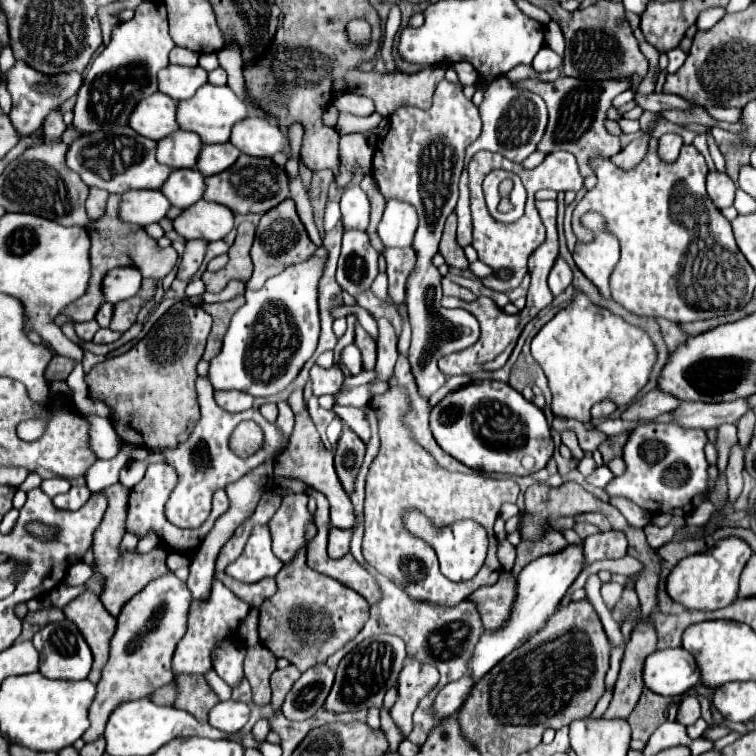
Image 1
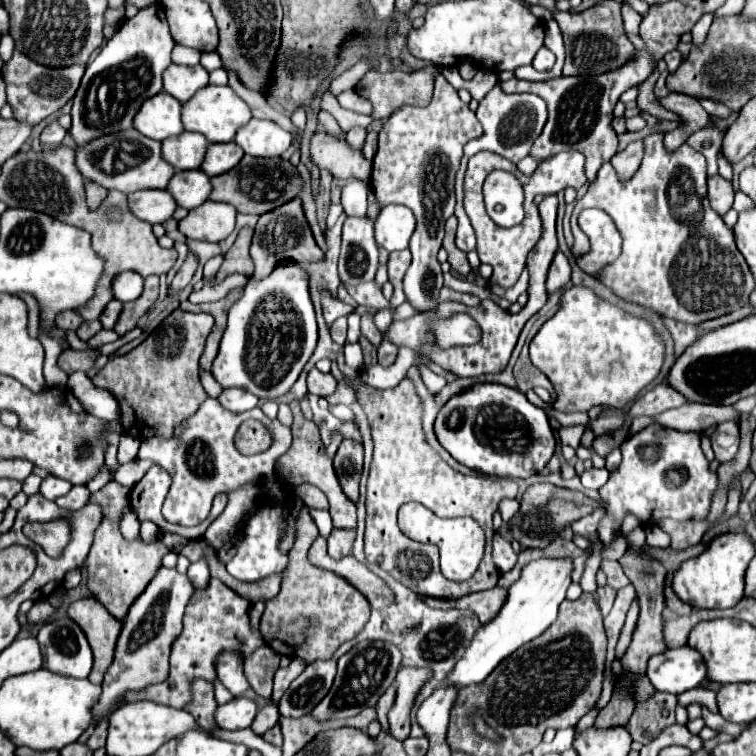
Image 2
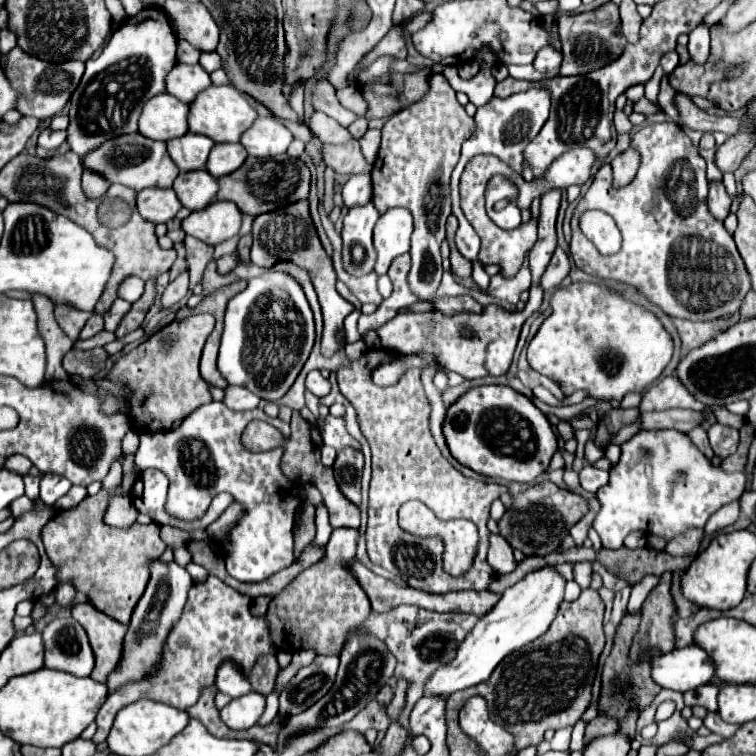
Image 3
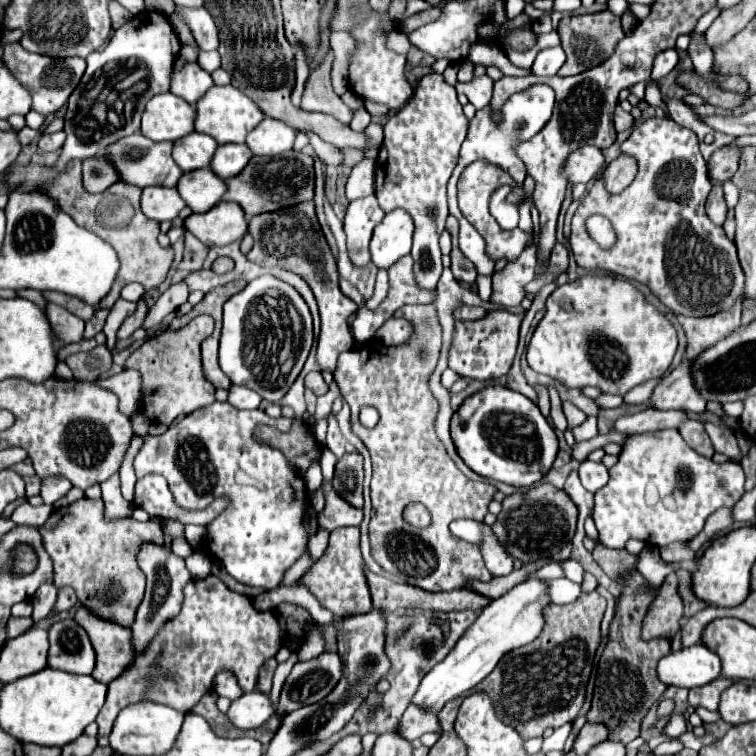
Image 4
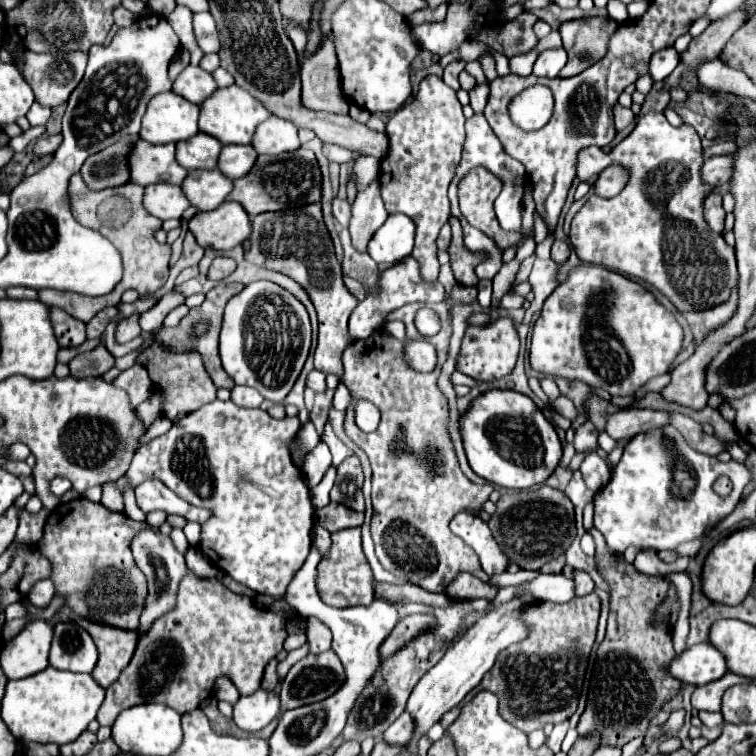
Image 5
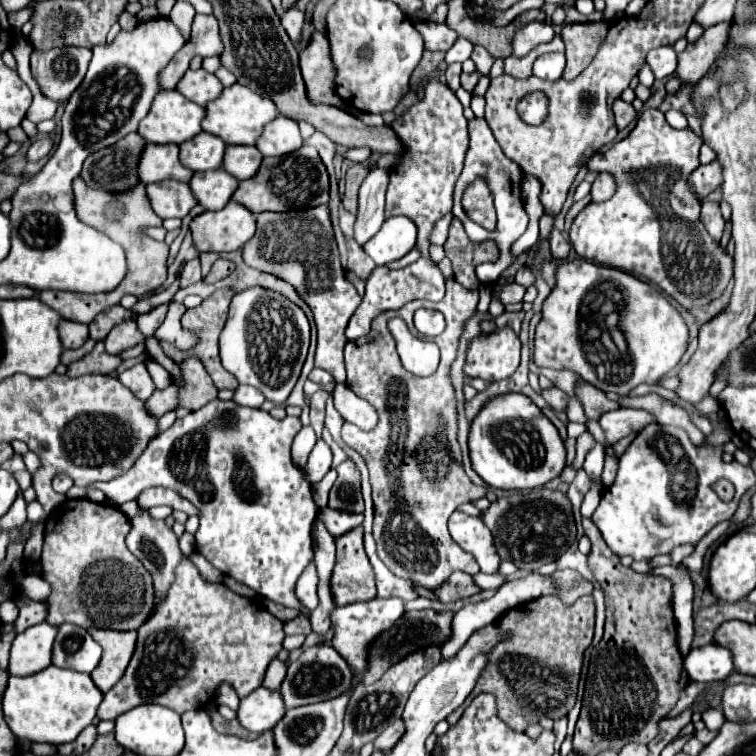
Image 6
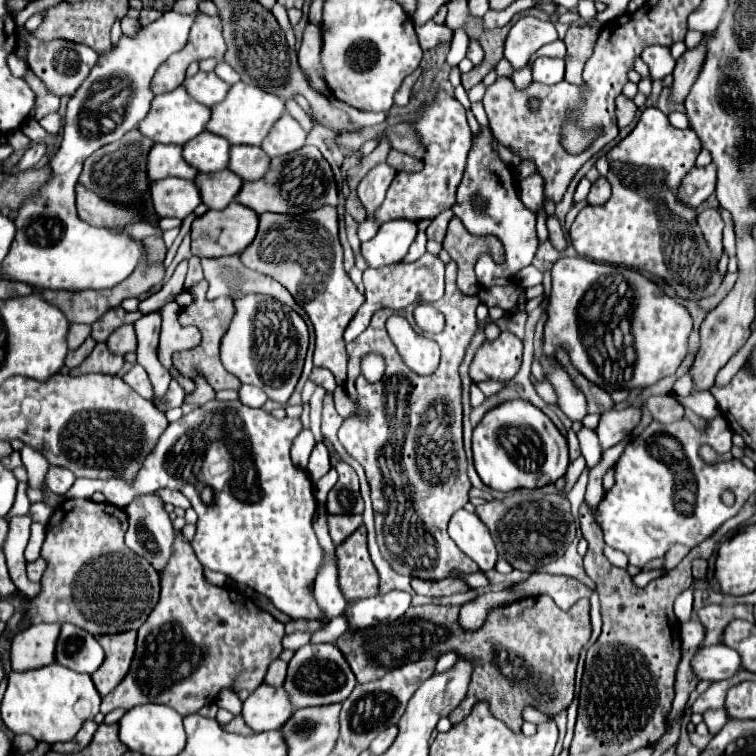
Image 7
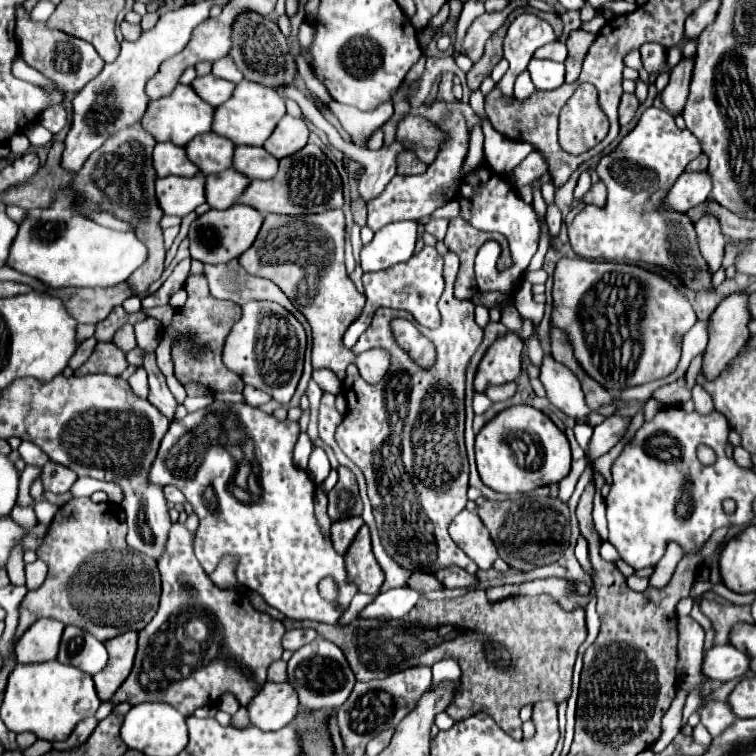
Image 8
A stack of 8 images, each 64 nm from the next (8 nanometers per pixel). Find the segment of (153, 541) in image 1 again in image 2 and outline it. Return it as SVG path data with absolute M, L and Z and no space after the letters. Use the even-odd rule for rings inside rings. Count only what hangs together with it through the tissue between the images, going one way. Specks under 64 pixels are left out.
M144 521L140 524L140 537L144 542L159 538L160 529L151 521Z

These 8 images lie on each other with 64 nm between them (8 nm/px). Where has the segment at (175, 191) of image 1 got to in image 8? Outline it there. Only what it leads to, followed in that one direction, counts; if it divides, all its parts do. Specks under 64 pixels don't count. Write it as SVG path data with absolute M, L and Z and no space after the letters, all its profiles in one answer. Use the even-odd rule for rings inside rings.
M228 168L228 172L218 172L216 176L206 176L206 180L206 202L214 210L226 210L234 206L250 184L250 178L234 168Z

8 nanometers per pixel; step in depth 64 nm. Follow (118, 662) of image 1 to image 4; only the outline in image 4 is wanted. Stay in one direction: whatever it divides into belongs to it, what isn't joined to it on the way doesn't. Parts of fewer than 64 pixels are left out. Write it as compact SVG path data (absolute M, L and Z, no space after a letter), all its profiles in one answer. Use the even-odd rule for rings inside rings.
M146 540L138 550L138 566L146 574L146 594L136 612L136 622L132 626L132 634L134 634L132 644L136 652L142 652L148 646L148 640L156 634L156 628L160 628L164 620L170 620L172 616L176 616L176 612L180 612L182 588L192 576L186 570L184 560L176 556L168 544L154 544L150 540Z

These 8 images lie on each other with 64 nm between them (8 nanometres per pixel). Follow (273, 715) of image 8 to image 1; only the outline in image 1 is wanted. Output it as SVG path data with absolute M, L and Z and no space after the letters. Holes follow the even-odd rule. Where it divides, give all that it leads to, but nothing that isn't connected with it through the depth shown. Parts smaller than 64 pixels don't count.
M228 700L228 702L218 702L216 708L212 708L208 722L222 732L238 732L244 728L248 718L250 718L250 706L248 704Z

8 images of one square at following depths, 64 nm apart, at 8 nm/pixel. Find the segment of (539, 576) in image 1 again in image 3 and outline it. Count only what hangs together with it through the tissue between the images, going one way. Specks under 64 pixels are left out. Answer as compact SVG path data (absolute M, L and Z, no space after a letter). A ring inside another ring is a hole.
M542 568L528 574L518 584L510 586L490 612L480 616L476 626L466 634L464 642L458 646L456 656L442 664L424 684L424 696L442 696L448 698L456 690L466 690L490 678L498 662L510 652L530 644L542 636L556 616L556 608L562 602L564 578L552 568Z

